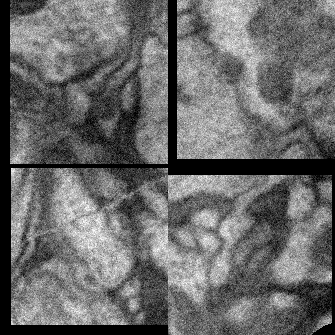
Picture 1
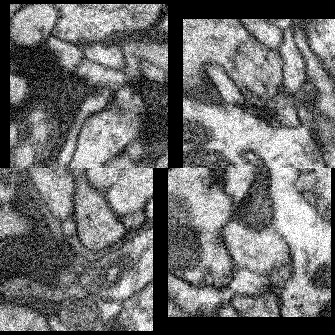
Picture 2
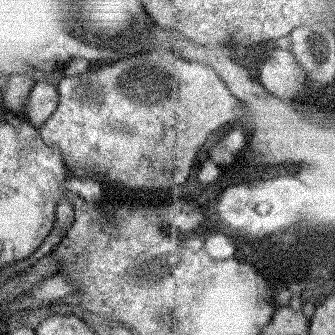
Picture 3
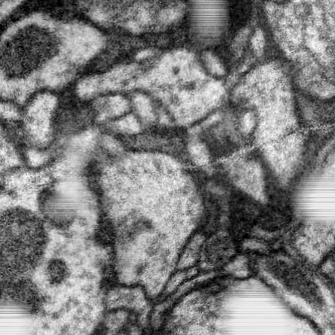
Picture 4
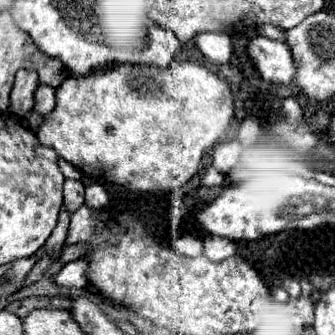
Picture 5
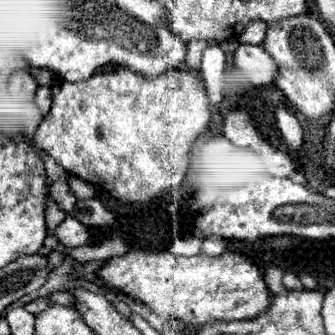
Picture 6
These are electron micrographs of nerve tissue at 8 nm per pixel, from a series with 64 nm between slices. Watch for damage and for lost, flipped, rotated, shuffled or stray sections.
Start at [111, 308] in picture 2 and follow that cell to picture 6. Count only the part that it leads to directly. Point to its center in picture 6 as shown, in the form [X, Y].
[71, 234]

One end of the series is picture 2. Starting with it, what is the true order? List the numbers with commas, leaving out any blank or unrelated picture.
2, 4, 1, 6, 5, 3

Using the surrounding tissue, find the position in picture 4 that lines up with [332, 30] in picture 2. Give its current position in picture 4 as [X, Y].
[205, 311]

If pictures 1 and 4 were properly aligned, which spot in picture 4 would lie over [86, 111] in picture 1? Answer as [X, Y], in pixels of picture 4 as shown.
[239, 248]

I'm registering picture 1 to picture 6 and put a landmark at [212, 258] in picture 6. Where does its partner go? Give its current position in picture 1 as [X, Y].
[118, 242]

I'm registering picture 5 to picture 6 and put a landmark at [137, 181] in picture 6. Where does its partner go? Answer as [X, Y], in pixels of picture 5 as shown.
[141, 173]

